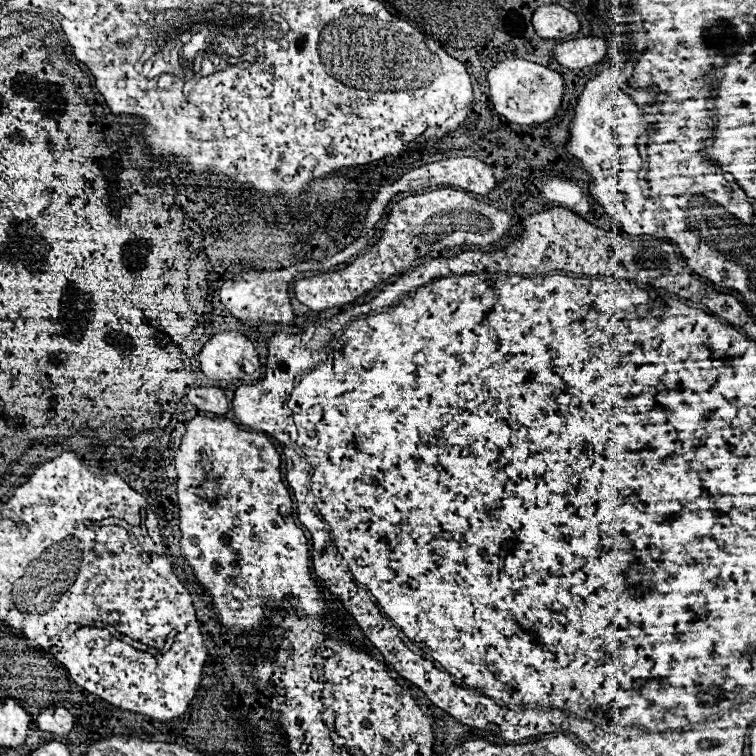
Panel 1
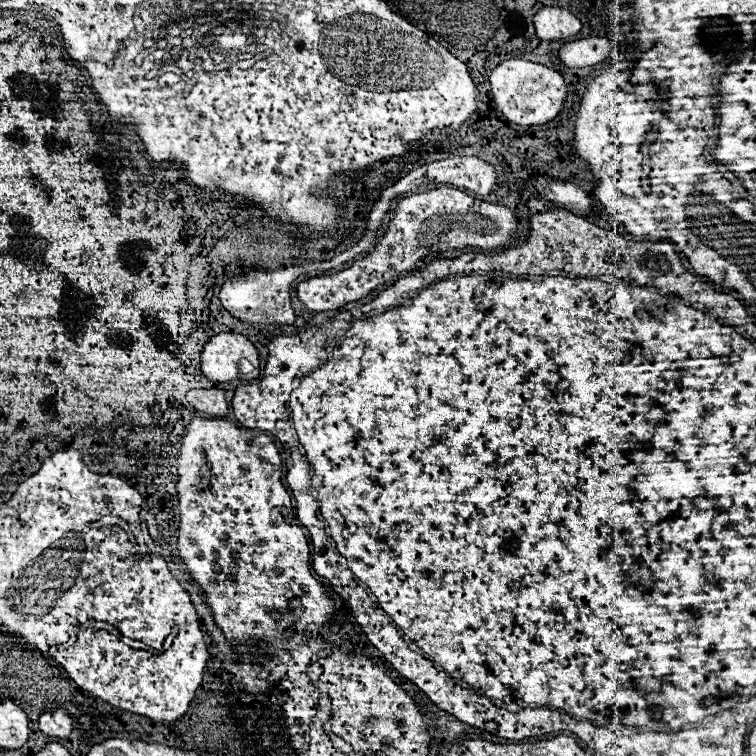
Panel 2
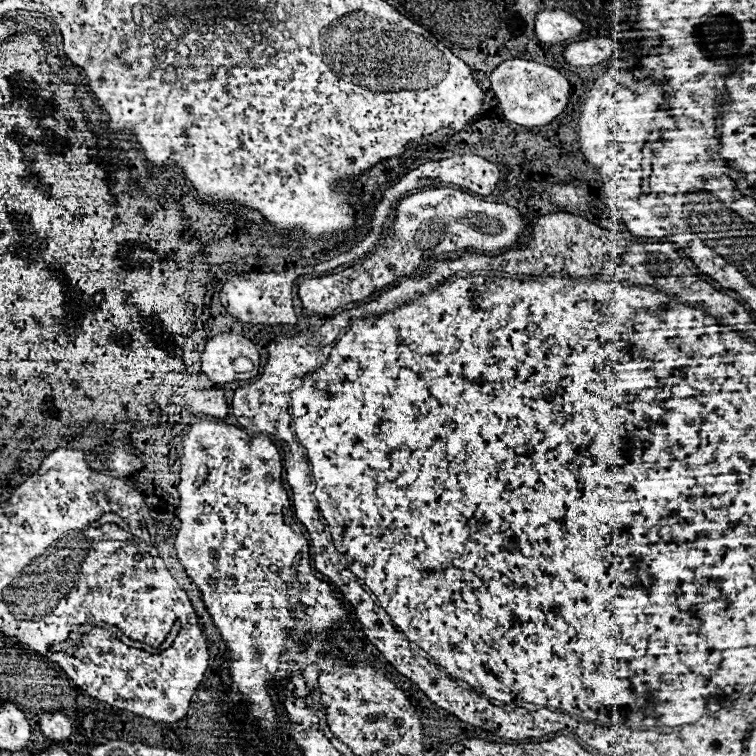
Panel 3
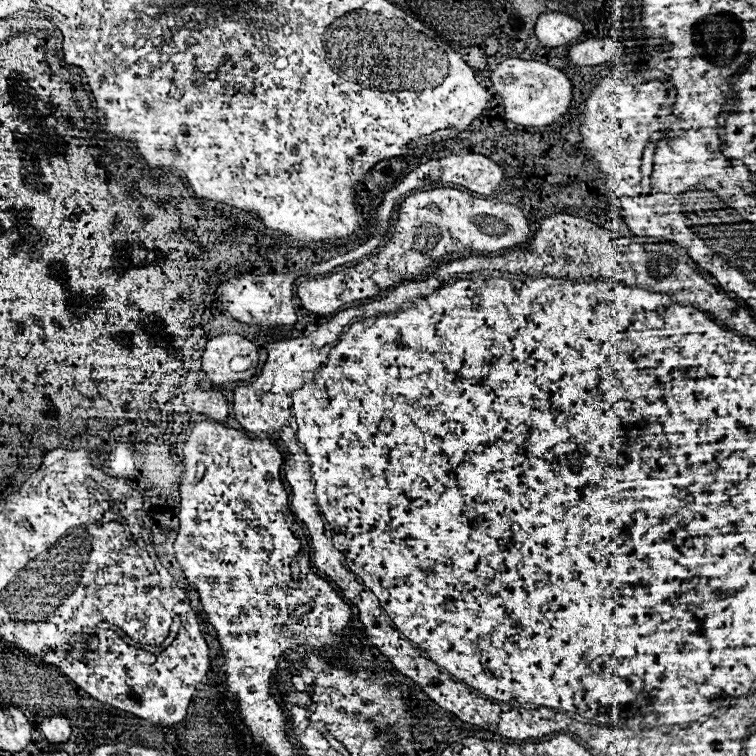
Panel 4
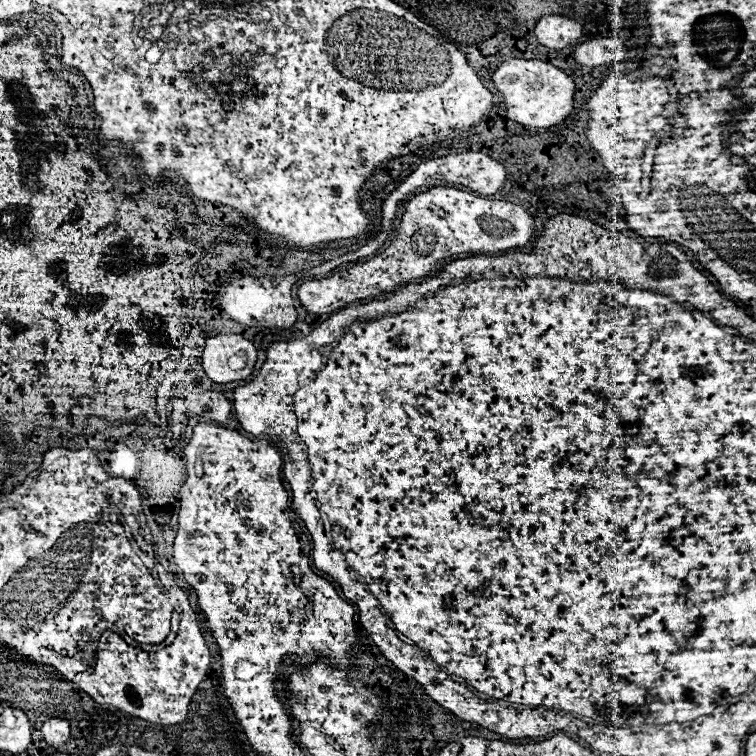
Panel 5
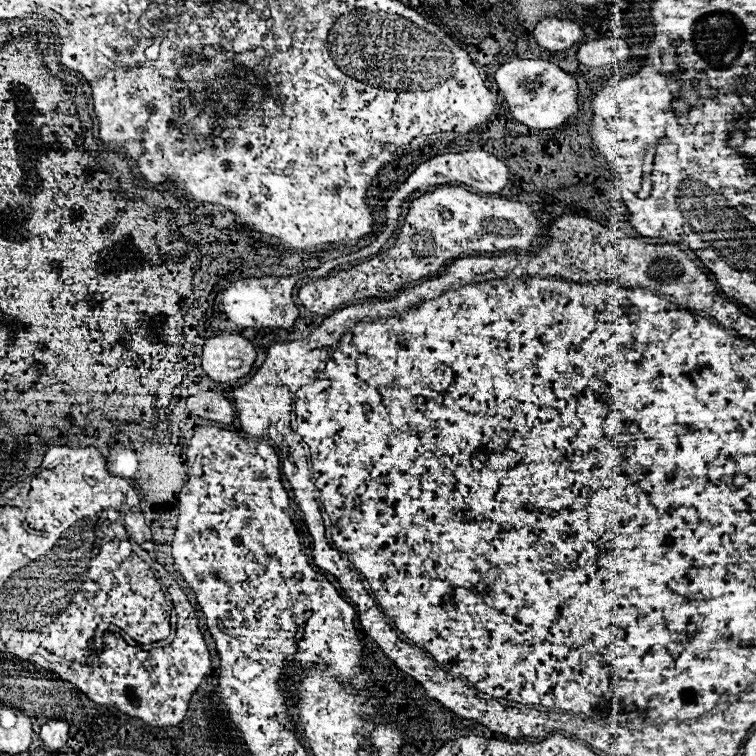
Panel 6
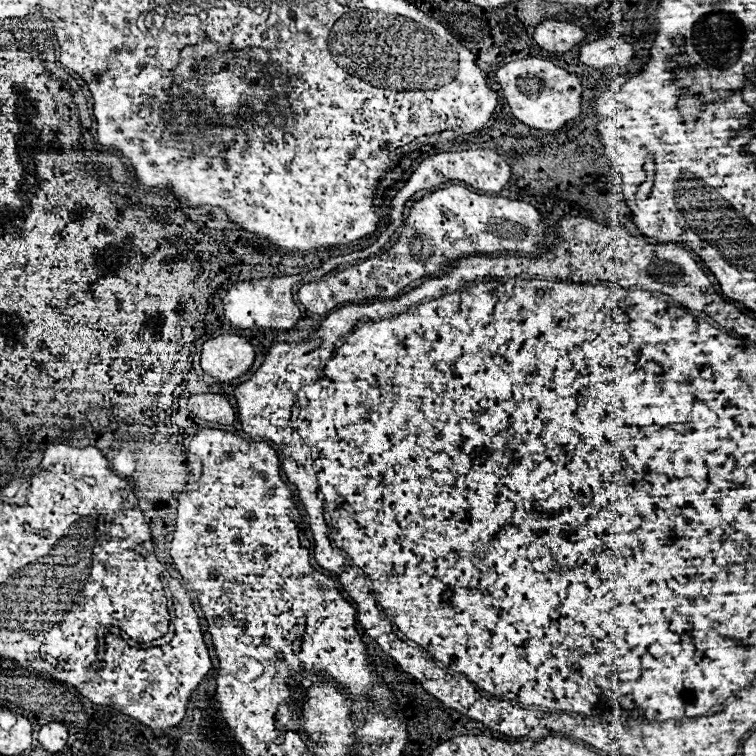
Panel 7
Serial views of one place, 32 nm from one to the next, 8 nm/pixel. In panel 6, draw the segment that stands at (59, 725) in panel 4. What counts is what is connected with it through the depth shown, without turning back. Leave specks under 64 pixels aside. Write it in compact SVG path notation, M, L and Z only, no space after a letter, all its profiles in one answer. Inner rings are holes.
M48 720L40 730L40 738L50 750L58 750L66 744L68 730L70 726L66 720Z

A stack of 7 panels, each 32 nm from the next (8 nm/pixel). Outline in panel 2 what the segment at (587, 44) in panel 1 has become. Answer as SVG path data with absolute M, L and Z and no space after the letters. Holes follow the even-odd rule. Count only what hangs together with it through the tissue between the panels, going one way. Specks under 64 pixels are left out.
M582 38L566 42L558 50L558 58L568 68L584 68L602 62L612 50L608 38Z

